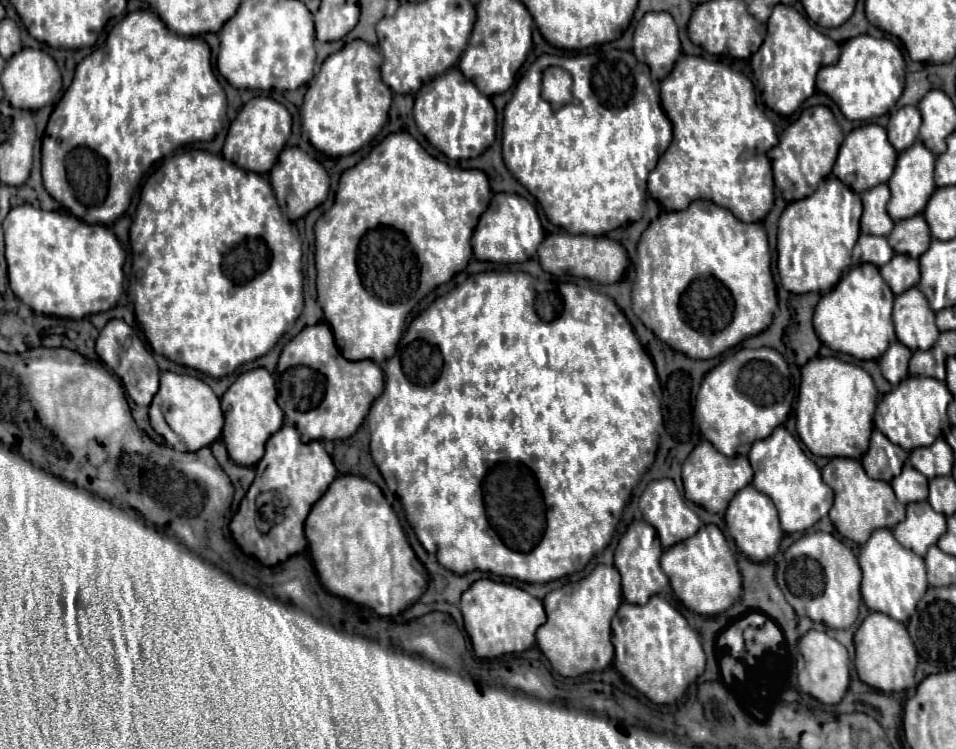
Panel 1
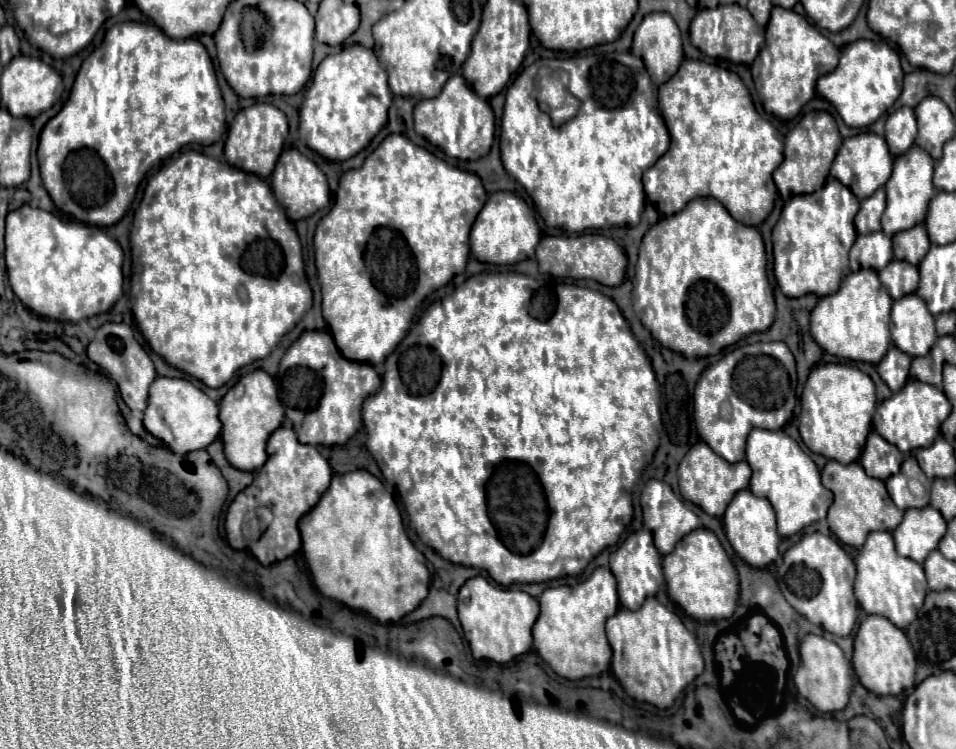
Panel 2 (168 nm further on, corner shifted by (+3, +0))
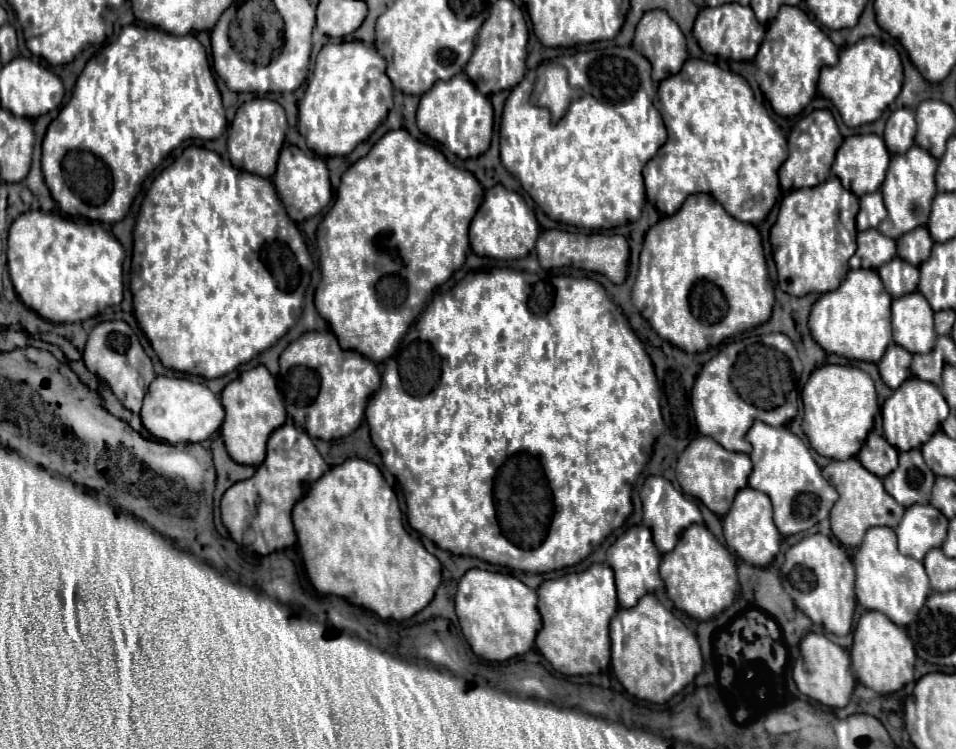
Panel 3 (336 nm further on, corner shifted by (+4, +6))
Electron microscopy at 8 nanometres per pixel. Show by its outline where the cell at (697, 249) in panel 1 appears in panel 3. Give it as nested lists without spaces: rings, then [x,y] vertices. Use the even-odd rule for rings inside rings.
[[[709,193],[689,195],[675,215],[663,217],[649,229],[649,235],[645,235],[639,275],[631,297],[635,307],[655,329],[655,333],[687,353],[707,351],[723,339],[765,323],[771,317],[771,309],[775,303],[759,231],[751,223],[743,223],[731,217]]]

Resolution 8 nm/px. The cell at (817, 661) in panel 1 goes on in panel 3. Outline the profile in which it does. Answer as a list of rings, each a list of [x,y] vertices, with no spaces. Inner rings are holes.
[[[809,633],[801,641],[801,657],[809,671],[809,687],[803,689],[803,693],[827,707],[845,707],[855,687],[849,653],[843,647],[829,641],[823,633]]]

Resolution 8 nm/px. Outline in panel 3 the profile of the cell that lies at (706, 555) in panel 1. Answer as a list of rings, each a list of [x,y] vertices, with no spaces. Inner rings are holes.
[[[689,525],[677,541],[675,549],[663,555],[659,571],[661,579],[665,581],[669,599],[675,603],[677,609],[689,613],[695,619],[707,621],[731,607],[735,601],[739,587],[735,561],[705,525]]]

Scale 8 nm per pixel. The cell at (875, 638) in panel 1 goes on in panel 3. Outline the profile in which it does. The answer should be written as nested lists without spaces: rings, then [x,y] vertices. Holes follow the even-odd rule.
[[[867,611],[861,615],[857,629],[853,633],[853,647],[851,647],[851,667],[855,677],[869,689],[885,695],[895,693],[909,681],[913,681],[913,667],[915,667],[915,649],[911,639],[907,637],[905,629],[895,625],[879,611]]]

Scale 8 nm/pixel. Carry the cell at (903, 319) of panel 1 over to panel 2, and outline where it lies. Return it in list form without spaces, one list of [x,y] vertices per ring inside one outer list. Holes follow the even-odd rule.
[[[916,293],[896,299],[892,303],[892,341],[900,351],[916,357],[928,355],[938,335],[934,329],[934,317],[926,309],[924,299]]]

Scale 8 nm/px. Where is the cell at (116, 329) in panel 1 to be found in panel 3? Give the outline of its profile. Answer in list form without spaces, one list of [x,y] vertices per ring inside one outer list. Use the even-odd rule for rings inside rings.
[[[103,321],[93,327],[85,351],[83,351],[83,361],[87,369],[95,371],[117,395],[117,399],[133,413],[141,411],[143,397],[147,393],[147,383],[151,381],[153,373],[153,363],[143,351],[135,331],[125,323],[125,321]]]

